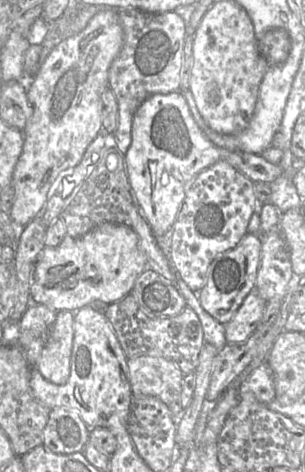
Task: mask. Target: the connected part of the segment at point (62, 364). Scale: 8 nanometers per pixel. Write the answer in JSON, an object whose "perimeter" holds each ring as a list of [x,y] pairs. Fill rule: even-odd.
{"perimeter":[[[58,311],[48,338],[35,364],[47,381],[63,385],[70,376],[74,338],[74,312]]]}

